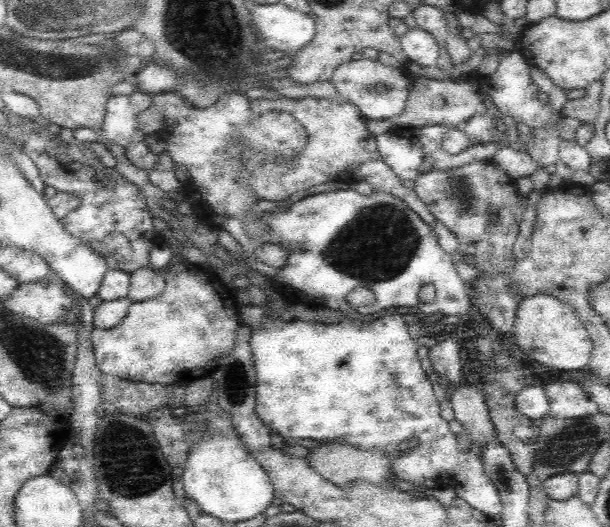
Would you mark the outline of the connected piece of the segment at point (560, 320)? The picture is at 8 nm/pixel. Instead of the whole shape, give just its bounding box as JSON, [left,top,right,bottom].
[512,293,593,371]

